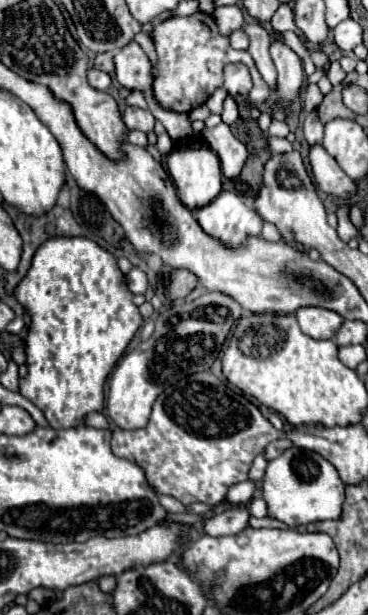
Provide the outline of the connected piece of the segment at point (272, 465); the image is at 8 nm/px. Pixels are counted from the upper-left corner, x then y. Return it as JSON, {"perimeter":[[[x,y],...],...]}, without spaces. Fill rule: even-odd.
{"perimeter":[[[291,447],[277,459],[269,461],[263,477],[263,499],[269,507],[269,515],[293,529],[317,521],[339,519],[345,501],[345,487],[335,467],[319,453]]]}

